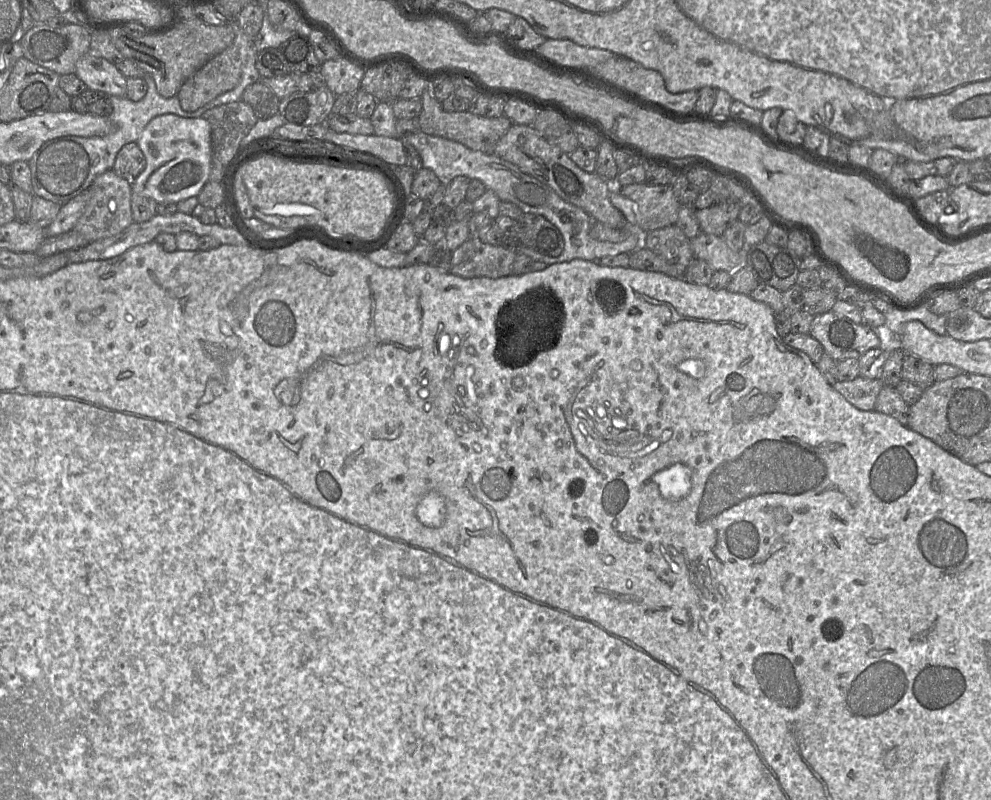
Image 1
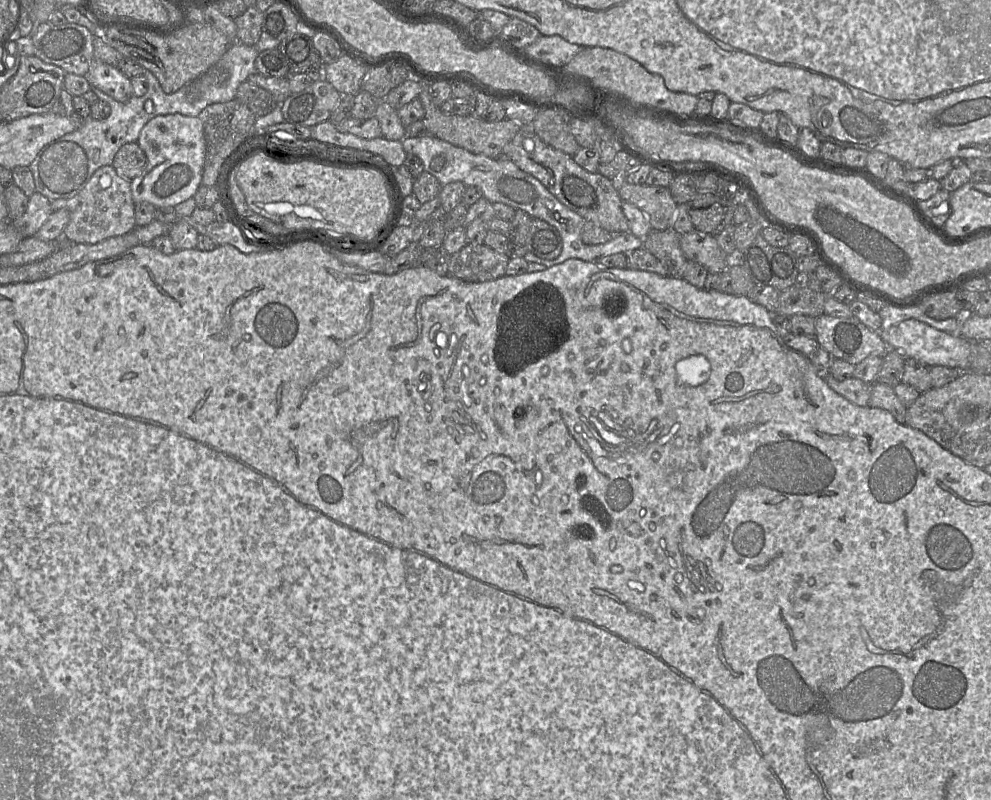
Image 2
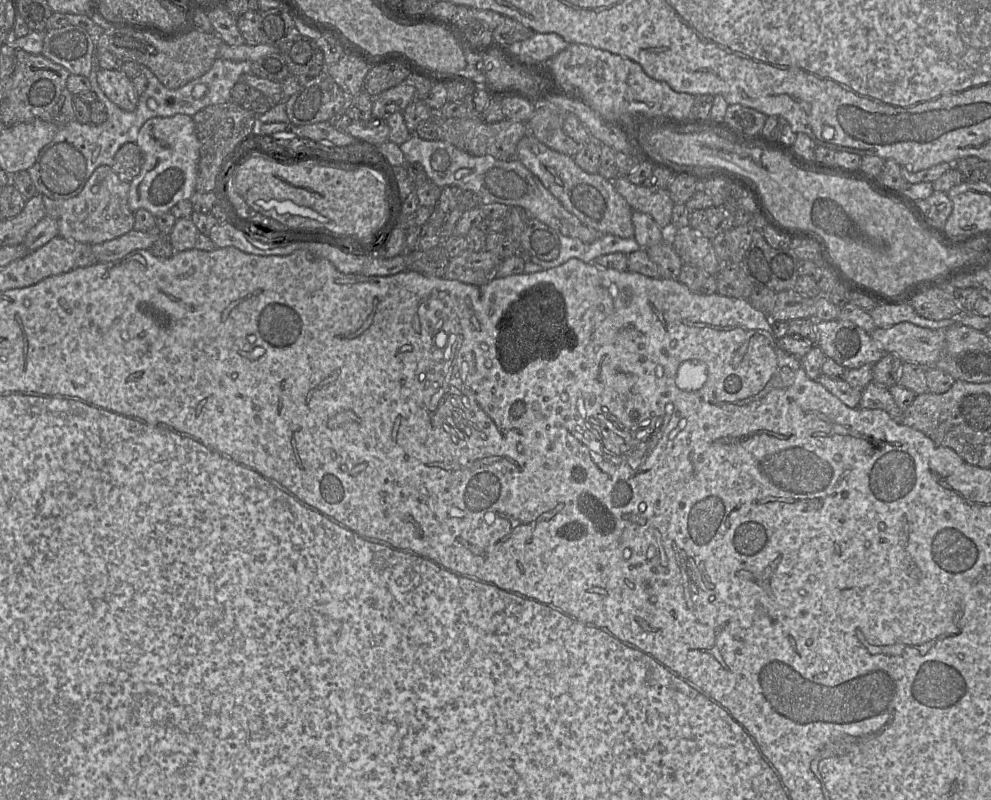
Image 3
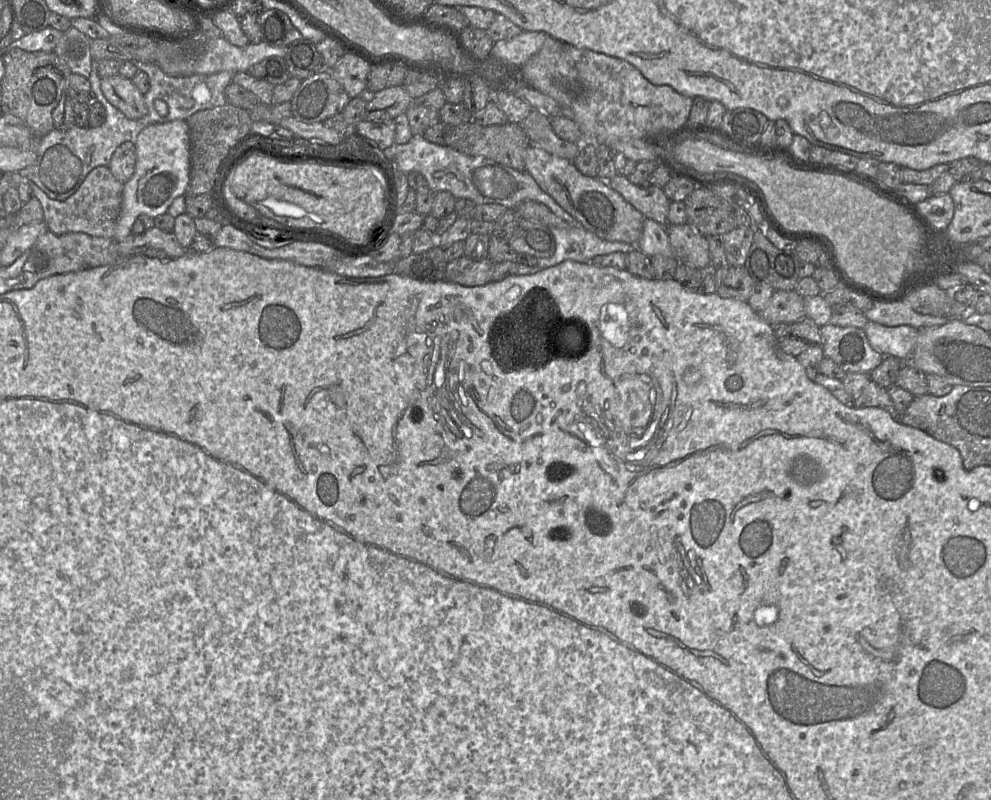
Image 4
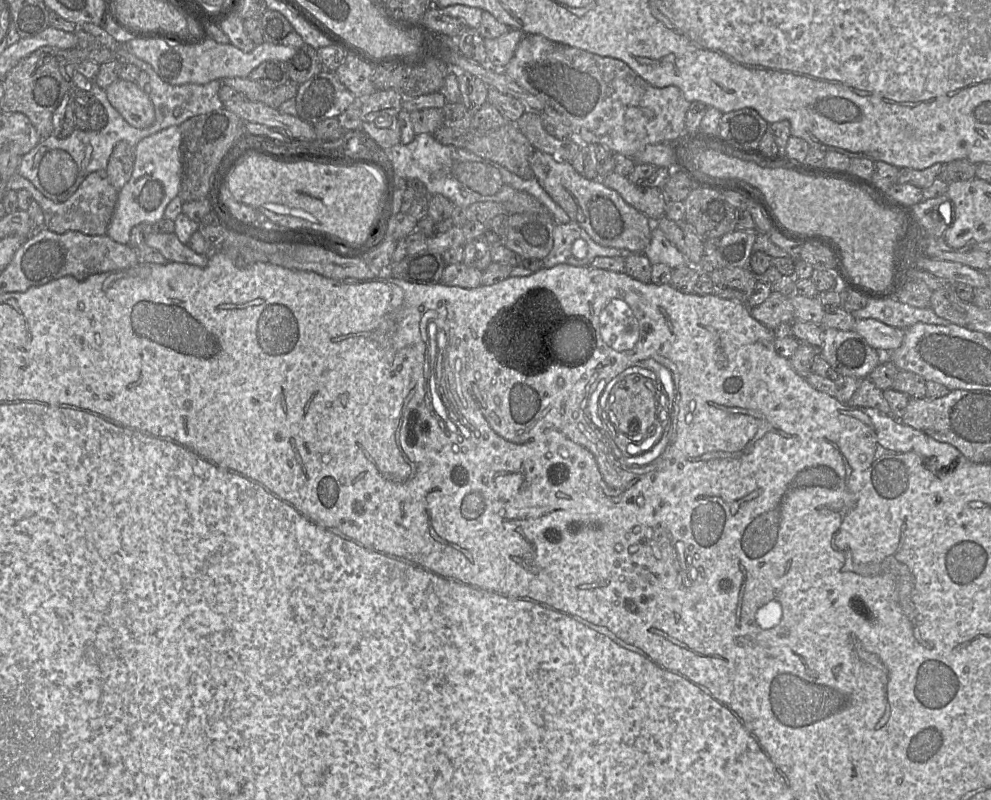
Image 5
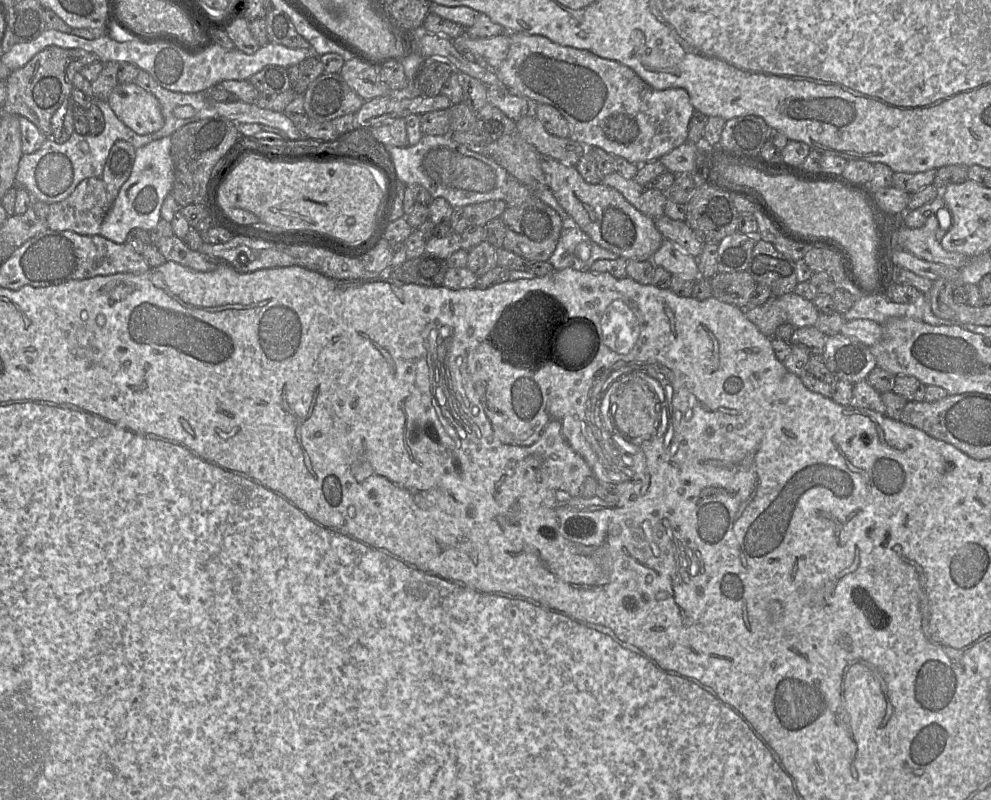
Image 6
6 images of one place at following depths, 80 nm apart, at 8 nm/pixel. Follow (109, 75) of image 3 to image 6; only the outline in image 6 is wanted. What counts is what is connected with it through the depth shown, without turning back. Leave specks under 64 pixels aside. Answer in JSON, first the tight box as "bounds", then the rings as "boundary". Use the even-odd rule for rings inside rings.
{"bounds":[107,82,164,135],"boundary":[[[135,82],[118,84],[107,102],[116,116],[139,135],[155,133],[164,126],[158,99]]]}

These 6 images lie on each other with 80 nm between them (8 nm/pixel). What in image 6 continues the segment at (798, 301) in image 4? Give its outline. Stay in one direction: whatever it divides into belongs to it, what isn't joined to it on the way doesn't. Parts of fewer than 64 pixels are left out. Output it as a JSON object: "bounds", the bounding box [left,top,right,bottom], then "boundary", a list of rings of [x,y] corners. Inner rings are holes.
{"bounds":[744,296,788,338],"boundary":[[[772,296],[766,303],[758,307],[747,307],[744,314],[758,330],[765,336],[771,338],[776,329],[788,321],[778,297]]]}

